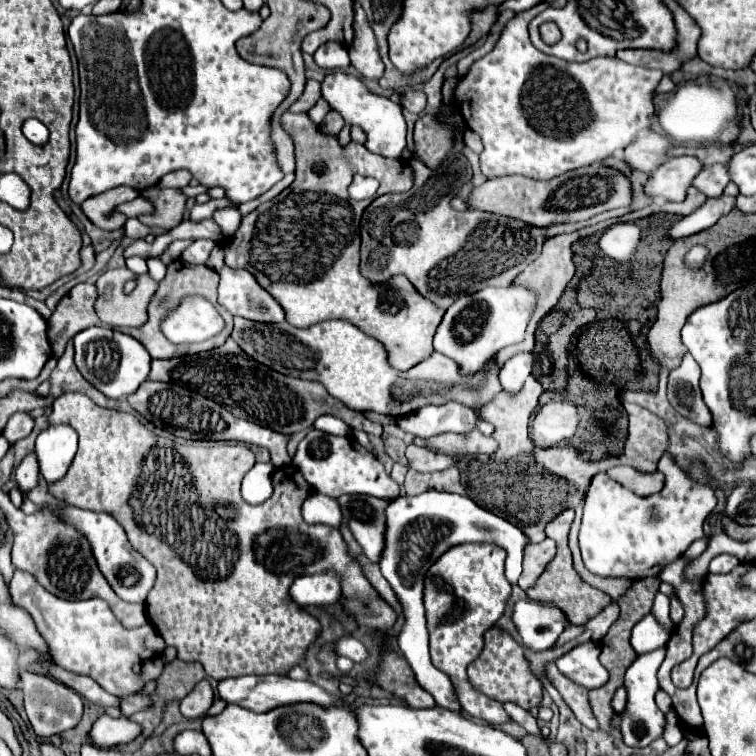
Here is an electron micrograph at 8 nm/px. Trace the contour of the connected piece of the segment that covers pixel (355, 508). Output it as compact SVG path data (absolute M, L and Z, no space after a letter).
M345 494L339 498L339 504L363 554L377 564L385 550L385 506L389 506L389 502L363 494Z

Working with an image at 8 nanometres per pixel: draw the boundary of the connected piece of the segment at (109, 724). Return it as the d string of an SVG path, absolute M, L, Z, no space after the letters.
M101 716L91 730L89 740L101 748L113 748L119 744L127 744L141 734L141 726L127 718Z

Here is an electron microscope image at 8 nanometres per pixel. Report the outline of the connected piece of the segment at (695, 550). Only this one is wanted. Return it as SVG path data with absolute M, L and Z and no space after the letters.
M701 538L693 542L693 544L687 549L684 553L684 556L687 556L690 560L697 558L702 552L707 548L707 538Z

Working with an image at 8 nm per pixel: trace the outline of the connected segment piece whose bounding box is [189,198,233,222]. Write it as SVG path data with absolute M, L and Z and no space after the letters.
M221 198L221 200L209 200L209 202L205 202L205 204L195 204L193 210L191 210L191 214L189 214L189 220L201 222L201 220L205 220L205 218L211 218L211 214L213 214L215 210L225 208L225 206L233 206L233 204L231 204L227 198Z

